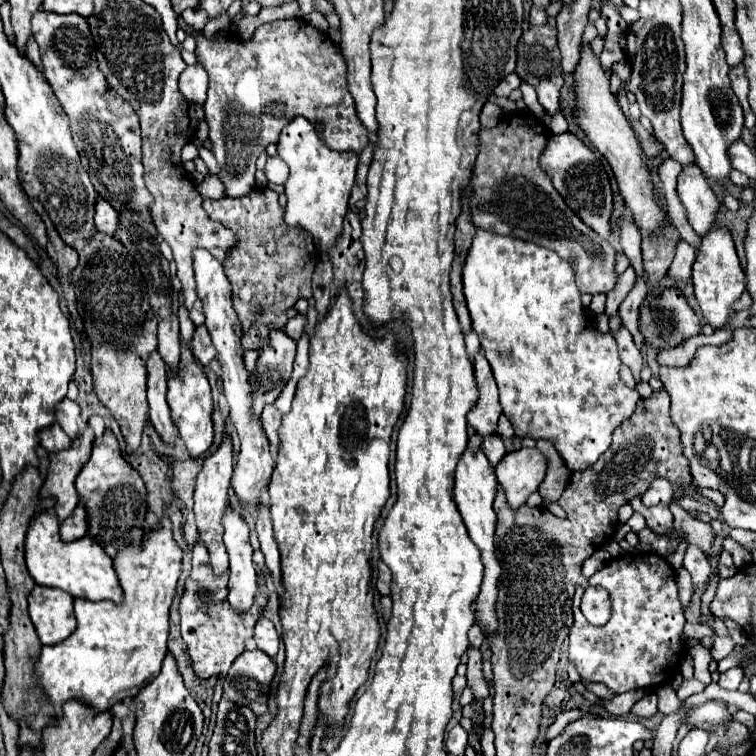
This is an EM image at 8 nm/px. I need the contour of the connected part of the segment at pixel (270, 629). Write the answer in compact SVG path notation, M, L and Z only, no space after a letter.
M262 616L262 618L256 622L256 626L254 626L254 640L256 640L258 648L264 650L270 658L276 656L280 640L278 640L278 634L276 634L274 624L272 624L268 618Z

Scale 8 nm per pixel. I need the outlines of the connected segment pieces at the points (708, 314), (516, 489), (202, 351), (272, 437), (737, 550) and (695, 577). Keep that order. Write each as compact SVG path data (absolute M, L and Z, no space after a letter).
M728 228L710 230L702 238L702 246L692 266L692 282L694 282L696 300L702 308L706 322L714 328L722 328L728 322L728 318L734 314L734 310L730 308L732 302L736 302L746 290L746 276L740 268L740 260L738 260L738 254L732 242L732 234Z
M522 448L508 452L496 466L496 476L506 492L506 502L520 508L544 480L546 458L538 448Z
M204 324L195 328L190 346L192 346L192 352L200 364L210 364L210 360L216 356L208 329Z
M266 406L264 414L260 418L262 418L262 424L264 424L264 430L266 430L270 444L278 446L278 442L280 442L278 440L278 428L280 428L280 422L282 422L282 414L278 410L274 410L274 406Z
M729 536L723 539L723 549L731 553L736 568L752 562L751 554Z
M690 544L688 550L686 550L684 568L686 568L686 570L690 572L690 576L692 576L692 588L694 588L694 592L700 590L700 588L704 588L706 582L708 582L708 578L710 578L710 574L712 574L710 562L706 560L704 552L702 552L698 546L694 546L694 544Z

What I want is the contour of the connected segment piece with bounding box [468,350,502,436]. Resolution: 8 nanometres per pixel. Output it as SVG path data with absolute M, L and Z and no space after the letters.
M478 350L478 354L474 356L474 374L476 374L480 398L476 406L468 412L468 424L474 426L478 434L488 436L488 434L494 434L494 428L498 424L502 410L500 410L500 400L498 400L498 388L494 382L490 364L484 358L482 350Z

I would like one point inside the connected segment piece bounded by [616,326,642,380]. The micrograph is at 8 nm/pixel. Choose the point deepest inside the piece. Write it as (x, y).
(630, 355)

